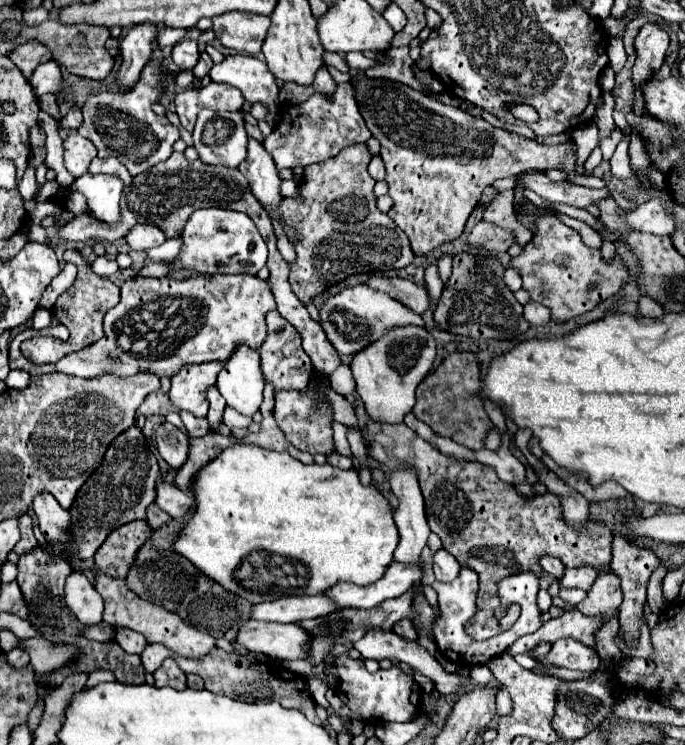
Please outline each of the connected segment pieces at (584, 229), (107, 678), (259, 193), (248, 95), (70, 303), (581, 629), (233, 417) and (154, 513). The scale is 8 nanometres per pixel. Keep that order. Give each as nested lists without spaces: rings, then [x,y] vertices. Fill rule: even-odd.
[[[578,220],[578,230],[576,231],[581,235],[583,242],[587,246],[596,249],[600,249],[602,247],[600,235],[584,222]]]
[[[91,672],[85,688],[93,688],[93,686],[97,686],[101,682],[113,682],[113,672]]]
[[[249,138],[247,158],[239,164],[239,170],[249,180],[251,188],[253,188],[253,196],[257,196],[257,200],[261,200],[261,204],[265,204],[265,208],[271,206],[275,210],[275,218],[281,224],[285,224],[279,218],[279,204],[283,200],[283,196],[279,194],[279,184],[281,184],[279,172],[273,164],[271,154],[255,138]]]
[[[235,54],[235,56],[227,56],[223,62],[215,64],[209,72],[213,82],[225,82],[231,84],[235,88],[241,90],[243,98],[249,104],[261,102],[263,106],[267,106],[267,116],[265,122],[273,128],[279,122],[279,88],[277,82],[273,78],[273,74],[269,72],[269,68],[265,68],[263,60],[257,60],[253,56],[243,56],[243,54]]]
[[[69,248],[63,254],[65,262],[73,262],[77,266],[77,278],[75,282],[57,298],[51,314],[55,314],[55,318],[61,324],[85,324],[85,328],[67,328],[69,330],[69,344],[73,346],[73,352],[83,350],[87,346],[91,346],[93,342],[97,342],[103,336],[103,316],[107,314],[107,310],[111,310],[113,306],[117,306],[119,302],[119,286],[113,284],[109,278],[97,276],[91,270],[91,264],[81,256],[79,250]]]
[[[565,614],[559,618],[551,618],[541,626],[541,630],[529,636],[523,636],[517,644],[513,644],[509,648],[509,654],[515,656],[521,652],[529,652],[537,648],[541,642],[553,644],[555,640],[561,640],[561,638],[573,638],[587,648],[595,648],[595,634],[597,634],[597,628],[601,628],[601,624],[603,624],[601,620],[597,622],[597,618],[587,618],[587,616]]]
[[[227,406],[225,408],[225,414],[223,414],[223,422],[229,426],[229,428],[247,428],[251,424],[251,418],[239,414],[235,408]]]
[[[151,504],[151,506],[149,506],[147,516],[149,516],[149,526],[151,526],[153,530],[161,528],[165,522],[169,522],[169,520],[171,520],[171,516],[169,516],[169,514],[165,514],[157,504]]]

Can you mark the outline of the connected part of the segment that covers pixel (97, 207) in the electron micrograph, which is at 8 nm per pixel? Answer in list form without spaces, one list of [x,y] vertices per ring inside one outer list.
[[[83,174],[71,190],[77,190],[87,198],[87,206],[97,220],[105,220],[107,224],[119,220],[119,198],[123,192],[121,178],[111,174]]]

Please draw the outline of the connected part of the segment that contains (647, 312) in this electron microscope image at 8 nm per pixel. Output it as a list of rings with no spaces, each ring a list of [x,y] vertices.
[[[639,298],[637,302],[637,310],[641,316],[647,316],[647,318],[661,318],[661,306],[655,302],[655,300],[649,300],[649,298]]]

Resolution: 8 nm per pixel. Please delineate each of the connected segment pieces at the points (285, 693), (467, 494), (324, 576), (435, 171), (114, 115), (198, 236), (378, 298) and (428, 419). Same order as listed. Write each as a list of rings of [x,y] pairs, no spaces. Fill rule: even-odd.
[[[147,644],[141,660],[143,660],[143,668],[145,672],[155,672],[161,662],[165,658],[173,658],[177,662],[177,666],[185,672],[185,674],[197,674],[203,678],[205,688],[213,694],[223,694],[241,702],[279,702],[283,708],[297,708],[301,712],[305,712],[305,716],[309,720],[313,720],[315,724],[319,724],[319,718],[315,714],[315,702],[313,696],[307,688],[307,680],[291,670],[287,670],[285,666],[281,666],[279,662],[273,660],[249,660],[247,656],[237,656],[233,652],[225,652],[221,648],[213,648],[213,652],[209,652],[207,656],[199,658],[199,660],[189,660],[189,658],[181,658],[175,652],[171,652],[169,648],[165,648],[163,644]]]
[[[367,422],[367,432],[363,434],[367,454],[387,468],[409,466],[419,476],[419,486],[425,498],[425,512],[431,532],[435,532],[443,548],[457,558],[461,566],[473,568],[479,574],[479,594],[477,594],[477,612],[473,620],[465,624],[465,632],[473,640],[487,640],[497,636],[513,626],[520,614],[517,604],[511,604],[506,614],[497,620],[495,608],[499,606],[497,582],[513,572],[533,570],[539,576],[543,574],[537,558],[549,554],[559,558],[565,566],[593,566],[611,572],[611,530],[601,522],[587,520],[581,528],[569,526],[563,520],[563,506],[559,496],[547,492],[543,496],[519,496],[511,484],[501,482],[491,466],[457,460],[441,454],[435,446],[419,438],[411,428],[401,424],[379,424]]]
[[[245,444],[231,446],[231,448],[223,450],[211,464],[207,464],[197,474],[197,480],[193,482],[193,494],[197,500],[197,512],[193,514],[193,518],[189,520],[189,524],[183,528],[181,536],[177,538],[177,544],[175,544],[177,552],[181,552],[181,556],[185,556],[193,564],[197,564],[197,568],[201,568],[201,572],[205,572],[207,576],[213,576],[213,580],[217,580],[219,584],[229,588],[229,592],[233,592],[253,604],[277,600],[285,594],[287,596],[291,596],[291,594],[321,594],[339,582],[353,582],[357,586],[373,584],[379,578],[383,578],[385,570],[393,562],[393,552],[399,542],[399,532],[397,532],[397,526],[393,520],[393,508],[391,508],[389,500],[377,488],[363,486],[357,470],[353,470],[353,468],[341,470],[331,464],[323,464],[323,466],[303,464],[303,462],[295,460],[293,456],[289,456],[289,452],[271,452],[271,450],[263,450],[259,446],[245,446]]]
[[[363,78],[353,84],[355,100],[359,106],[361,116],[365,118],[367,128],[371,130],[373,138],[381,142],[381,160],[387,168],[387,186],[389,196],[393,198],[395,206],[389,210],[389,218],[409,236],[411,250],[415,256],[427,256],[435,248],[457,240],[465,224],[481,200],[483,188],[493,184],[499,178],[517,176],[525,170],[547,170],[547,168],[561,168],[569,172],[569,180],[575,184],[590,188],[603,188],[606,182],[594,175],[579,175],[575,172],[577,154],[571,150],[571,142],[559,146],[545,146],[535,140],[527,140],[519,134],[505,130],[503,126],[495,126],[483,118],[475,118],[469,112],[443,104],[441,100],[429,98],[401,82],[385,80],[385,78]]]
[[[151,62],[145,66],[143,76],[133,90],[89,94],[81,108],[83,124],[77,132],[95,144],[99,158],[115,156],[131,176],[137,176],[149,170],[153,164],[167,160],[173,152],[173,142],[179,140],[179,130],[165,116],[157,116],[151,108],[155,102],[159,102],[157,86],[159,80],[165,78],[169,78],[169,74],[161,66],[161,62]],[[97,138],[101,146],[97,146]]]
[[[201,208],[185,222],[179,234],[183,246],[177,258],[171,260],[175,268],[195,270],[203,274],[257,274],[267,262],[267,248],[257,232],[253,220],[243,212],[225,208]]]
[[[355,286],[347,288],[337,296],[331,296],[325,306],[321,308],[321,326],[329,338],[329,342],[341,352],[341,354],[357,354],[375,340],[379,340],[389,328],[395,326],[423,326],[423,318],[415,314],[413,310],[399,304],[395,298],[387,296],[385,292],[373,290],[369,286]]]
[[[455,352],[421,380],[417,388],[417,404],[413,406],[413,414],[421,422],[425,422],[435,434],[447,436],[469,450],[479,450],[483,448],[483,438],[489,426],[489,418],[479,398],[479,390],[481,370],[477,356],[473,352]]]

